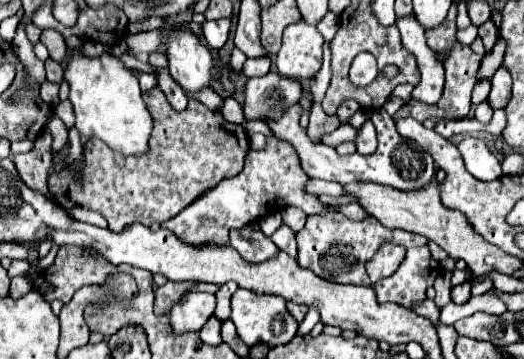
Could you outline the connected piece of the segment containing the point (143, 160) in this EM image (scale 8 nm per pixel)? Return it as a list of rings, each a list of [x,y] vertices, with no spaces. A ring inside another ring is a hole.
[[[152,87],[146,91],[144,101],[154,117],[154,131],[152,131],[152,149],[144,157],[122,157],[116,155],[108,145],[100,143],[100,139],[90,139],[84,145],[84,161],[80,167],[80,173],[72,173],[68,169],[56,171],[48,177],[48,189],[50,195],[66,209],[84,207],[90,211],[100,213],[112,231],[122,231],[128,223],[142,223],[150,227],[152,223],[164,223],[178,215],[182,207],[192,203],[200,191],[206,191],[208,187],[214,187],[220,179],[228,175],[240,173],[240,167],[244,165],[244,157],[250,151],[250,141],[246,135],[246,129],[242,125],[236,125],[236,131],[228,129],[230,123],[224,119],[220,111],[210,111],[206,105],[202,105],[198,99],[190,99],[188,107],[184,111],[174,111],[168,103],[166,95],[160,91],[160,87]]]

